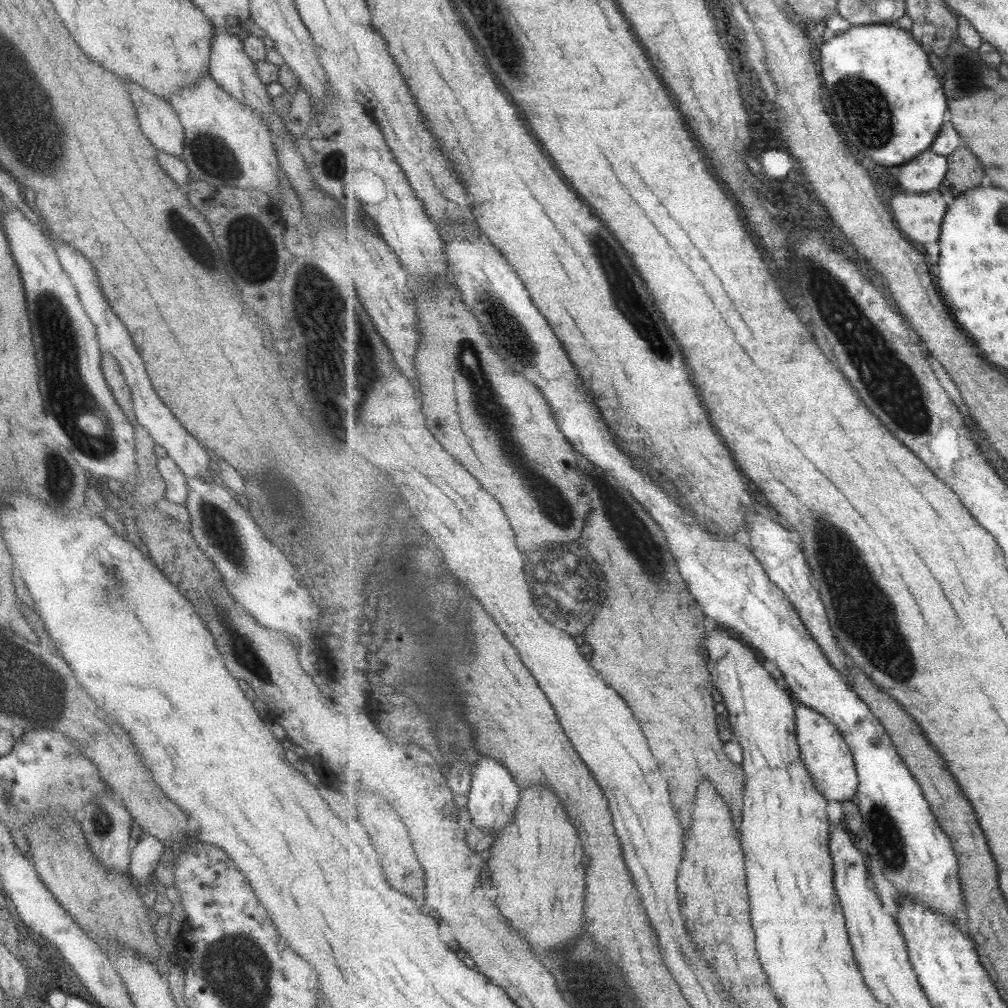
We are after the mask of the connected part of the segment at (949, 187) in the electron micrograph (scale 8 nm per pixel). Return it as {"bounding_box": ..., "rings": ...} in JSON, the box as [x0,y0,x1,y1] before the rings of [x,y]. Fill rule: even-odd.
{"bounding_box":[939,145,985,200],"rings":[[[965,145],[959,146],[947,158],[950,164],[948,176],[939,189],[947,199],[954,200],[983,185],[981,182],[985,178],[985,170],[969,148],[965,148]]]}

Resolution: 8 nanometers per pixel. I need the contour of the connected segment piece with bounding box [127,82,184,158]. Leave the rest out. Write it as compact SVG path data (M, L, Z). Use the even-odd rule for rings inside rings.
M127 82L127 90L135 104L139 126L145 138L159 152L179 158L184 147L184 132L172 106L131 82Z

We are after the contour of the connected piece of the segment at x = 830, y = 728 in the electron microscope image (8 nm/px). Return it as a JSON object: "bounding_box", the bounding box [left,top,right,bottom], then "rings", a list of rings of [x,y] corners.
{"bounding_box":[796,704,860,801],"rings":[[[803,704],[796,707],[797,740],[800,743],[804,765],[812,774],[817,790],[829,801],[853,800],[860,789],[860,775],[856,769],[856,759],[852,747],[848,745],[844,735],[824,714],[819,714],[812,707]]]}

